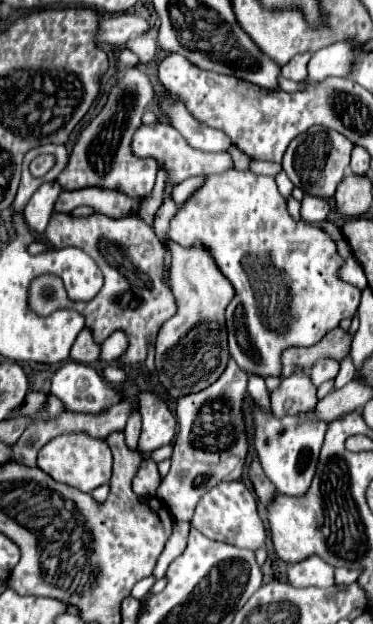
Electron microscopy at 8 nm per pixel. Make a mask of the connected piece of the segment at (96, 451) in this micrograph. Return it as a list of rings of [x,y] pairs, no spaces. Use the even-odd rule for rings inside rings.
[[[67,432],[55,436],[39,450],[37,466],[57,482],[75,486],[83,492],[91,492],[111,480],[111,450],[103,440],[93,438],[87,432]]]

